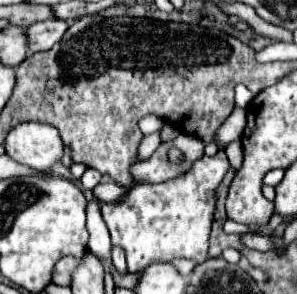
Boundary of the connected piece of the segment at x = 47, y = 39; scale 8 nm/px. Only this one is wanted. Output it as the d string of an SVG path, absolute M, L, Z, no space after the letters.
M47 19L41 23L33 23L27 29L29 53L51 49L57 41L61 41L67 29L69 29L69 21L61 21L61 19Z

